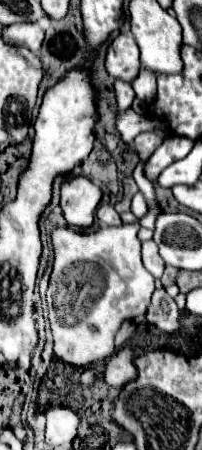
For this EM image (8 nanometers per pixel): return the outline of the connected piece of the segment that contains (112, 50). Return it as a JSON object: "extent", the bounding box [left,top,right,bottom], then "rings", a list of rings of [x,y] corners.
{"extent":[106,34,140,82],"rings":[[[120,34],[108,46],[106,52],[106,70],[112,78],[132,82],[140,72],[140,52],[134,36]]]}

